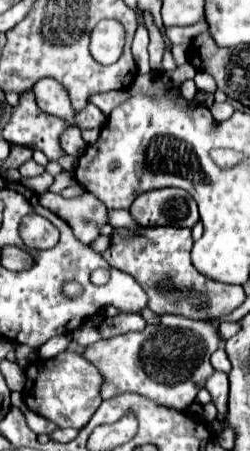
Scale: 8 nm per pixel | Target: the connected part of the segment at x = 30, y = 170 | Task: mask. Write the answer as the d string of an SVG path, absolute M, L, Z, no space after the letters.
M34 159L26 161L22 167L20 167L20 175L22 177L36 177L36 175L42 175L46 169L42 165L38 165Z

